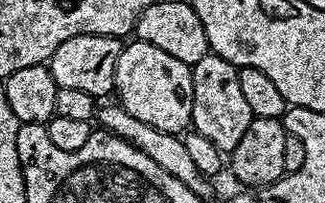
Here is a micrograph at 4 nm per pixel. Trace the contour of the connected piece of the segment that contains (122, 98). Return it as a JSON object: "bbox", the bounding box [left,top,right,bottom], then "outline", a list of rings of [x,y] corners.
{"bbox":[114,39,192,135],"outline":[[[134,39],[122,46],[120,63],[116,63],[114,93],[129,115],[135,116],[149,127],[154,127],[156,131],[178,135],[190,125],[192,115],[190,71],[191,66],[160,51],[160,47],[152,47],[152,43]]]}

